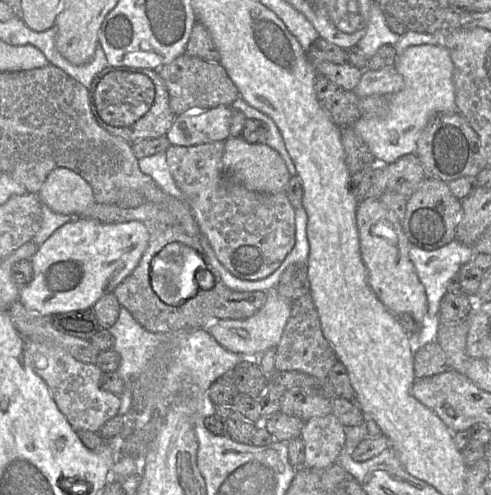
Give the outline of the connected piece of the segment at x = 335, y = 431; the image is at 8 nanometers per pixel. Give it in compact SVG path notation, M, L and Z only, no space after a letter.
M331 413L304 422L301 437L304 442L303 468L326 468L337 461L346 442L344 426Z

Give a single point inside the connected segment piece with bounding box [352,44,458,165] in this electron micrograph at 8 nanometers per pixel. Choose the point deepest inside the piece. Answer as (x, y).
(427, 70)

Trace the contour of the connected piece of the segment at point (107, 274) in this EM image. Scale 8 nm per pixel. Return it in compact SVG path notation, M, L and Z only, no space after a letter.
M73 217L69 222L65 223L42 244L38 247L35 254L32 256L31 263L33 268L33 276L29 283L20 286L19 301L32 314L40 314L42 316L52 316L58 313L66 313L75 310L83 310L93 308L93 305L105 294L113 293L114 289L120 284L138 265L149 241L149 232L147 227L140 221L128 221L120 223L102 223L97 220Z

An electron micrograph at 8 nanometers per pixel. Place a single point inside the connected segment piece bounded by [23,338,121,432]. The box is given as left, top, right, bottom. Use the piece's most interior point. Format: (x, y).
(75, 386)

